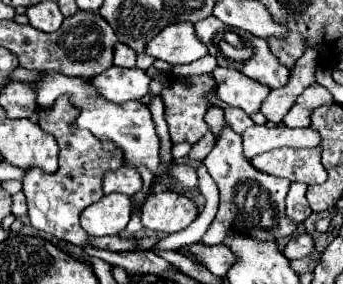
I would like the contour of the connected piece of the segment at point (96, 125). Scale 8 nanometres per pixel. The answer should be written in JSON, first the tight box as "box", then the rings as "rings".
{"box":[37,72,161,174],"rings":[[[41,72],[43,80],[39,82],[39,98],[37,98],[37,108],[49,108],[49,104],[53,104],[53,100],[57,100],[57,96],[61,94],[71,94],[73,104],[81,110],[79,118],[77,118],[77,126],[91,130],[95,136],[99,136],[101,140],[113,140],[125,156],[125,164],[131,166],[147,166],[149,170],[153,170],[155,174],[161,172],[161,162],[159,162],[159,138],[155,134],[155,124],[151,120],[151,112],[149,108],[145,108],[139,102],[125,102],[125,104],[113,104],[109,100],[105,100],[103,96],[99,96],[99,92],[93,88],[93,84],[89,84],[83,78],[69,78],[69,76],[61,76],[57,72]]]}

